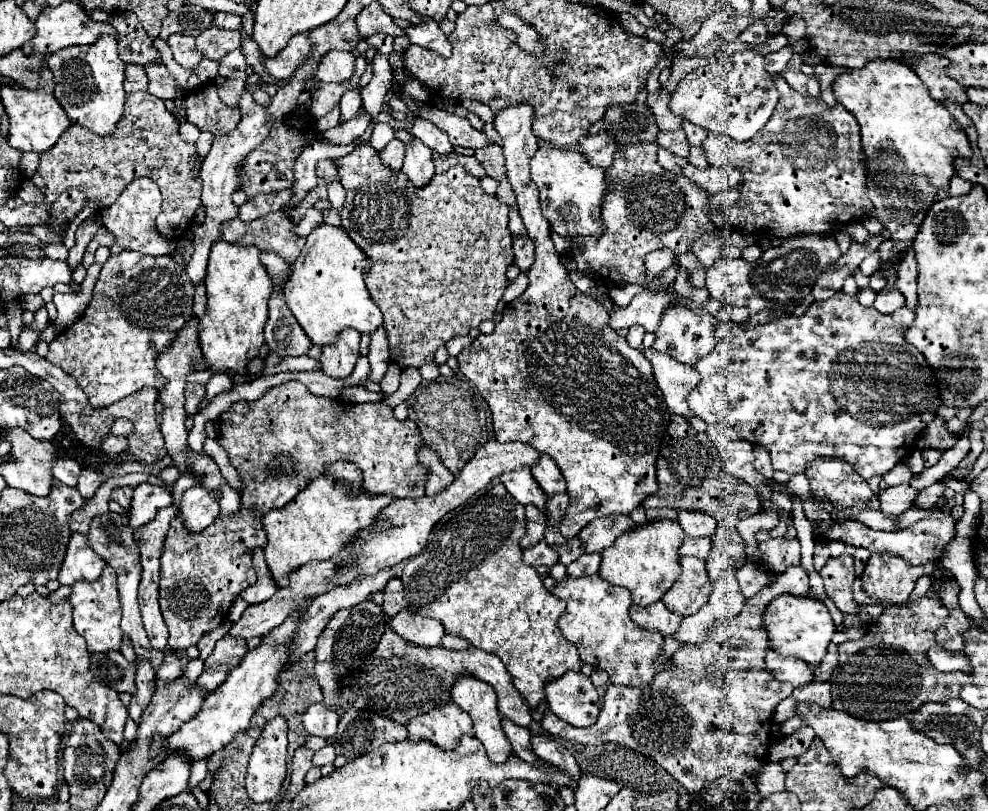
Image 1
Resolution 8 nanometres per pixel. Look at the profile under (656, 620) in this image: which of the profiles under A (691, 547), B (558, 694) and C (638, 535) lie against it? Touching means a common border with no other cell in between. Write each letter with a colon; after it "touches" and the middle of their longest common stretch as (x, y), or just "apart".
A: apart
B: apart
C: touches (646, 605)

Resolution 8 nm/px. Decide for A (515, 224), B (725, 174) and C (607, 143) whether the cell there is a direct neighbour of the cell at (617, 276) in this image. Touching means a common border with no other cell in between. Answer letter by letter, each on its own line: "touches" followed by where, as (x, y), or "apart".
A: apart
B: touches (695, 184)
C: touches (612, 159)

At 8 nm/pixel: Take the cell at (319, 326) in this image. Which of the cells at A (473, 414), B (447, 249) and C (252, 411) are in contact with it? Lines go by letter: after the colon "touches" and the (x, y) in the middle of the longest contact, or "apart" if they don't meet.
A: apart
B: touches (364, 271)
C: apart

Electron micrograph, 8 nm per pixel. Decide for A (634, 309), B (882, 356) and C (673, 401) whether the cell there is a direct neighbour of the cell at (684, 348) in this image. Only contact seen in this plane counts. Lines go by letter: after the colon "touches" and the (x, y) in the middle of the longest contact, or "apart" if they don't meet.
A: touches (662, 315)
B: touches (706, 355)
C: touches (666, 354)

